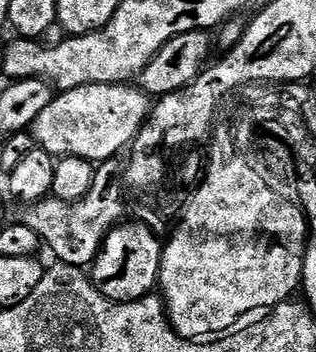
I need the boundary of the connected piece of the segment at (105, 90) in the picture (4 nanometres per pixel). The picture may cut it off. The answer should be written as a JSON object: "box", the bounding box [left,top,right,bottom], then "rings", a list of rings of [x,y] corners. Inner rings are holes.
{"box":[29,83,152,163],"rings":[[[93,83],[56,92],[49,107],[33,119],[29,130],[36,146],[55,159],[76,157],[92,163],[107,163],[126,150],[151,115],[152,98],[131,83]]]}

